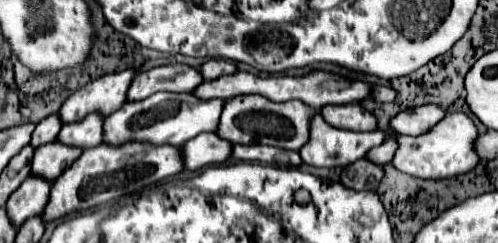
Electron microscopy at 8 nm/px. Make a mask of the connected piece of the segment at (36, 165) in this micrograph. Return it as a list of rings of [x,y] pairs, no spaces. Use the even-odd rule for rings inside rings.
[[[53,141],[35,149],[31,161],[31,173],[43,175],[49,181],[55,181],[77,157],[81,155],[79,147],[61,145],[61,141]]]

